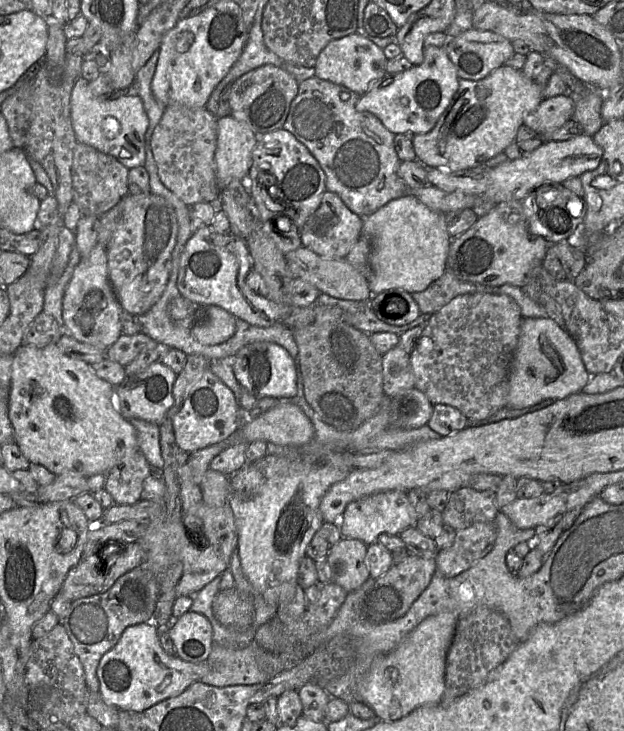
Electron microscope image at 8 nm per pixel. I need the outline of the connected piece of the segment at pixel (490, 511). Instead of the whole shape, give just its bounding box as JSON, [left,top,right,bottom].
[441,487,499,531]

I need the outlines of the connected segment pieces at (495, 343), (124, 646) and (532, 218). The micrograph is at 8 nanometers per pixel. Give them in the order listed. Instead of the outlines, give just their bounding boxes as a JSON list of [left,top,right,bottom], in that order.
[[410,292,522,420],[97,621,210,711],[521,184,586,244]]

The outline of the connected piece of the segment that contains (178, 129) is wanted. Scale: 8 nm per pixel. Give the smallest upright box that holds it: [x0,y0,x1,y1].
[151,104,219,206]

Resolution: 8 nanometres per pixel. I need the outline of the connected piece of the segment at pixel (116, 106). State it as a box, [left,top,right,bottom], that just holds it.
[71,76,149,169]

